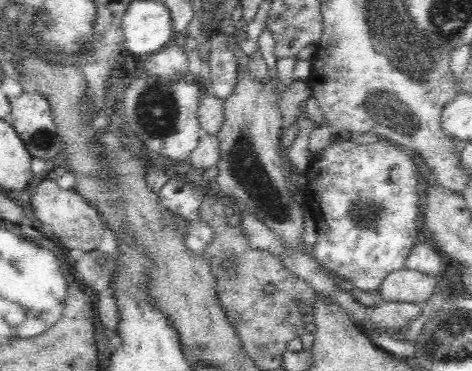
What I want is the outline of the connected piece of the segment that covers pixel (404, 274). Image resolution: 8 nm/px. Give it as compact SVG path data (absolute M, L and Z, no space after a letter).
M402 268L388 274L380 284L380 298L386 302L409 302L421 305L432 296L438 277Z

